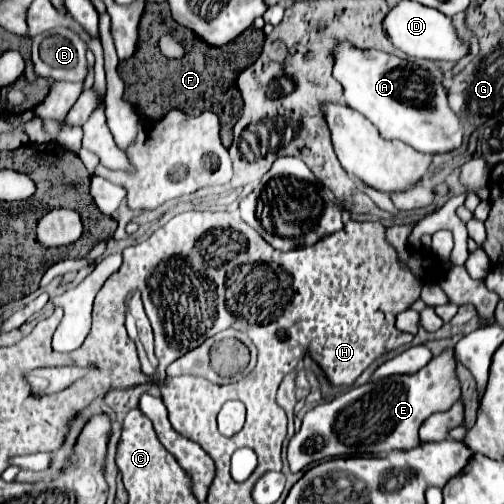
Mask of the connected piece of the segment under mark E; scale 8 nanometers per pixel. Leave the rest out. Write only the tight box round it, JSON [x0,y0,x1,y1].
[288,350,460,472]

